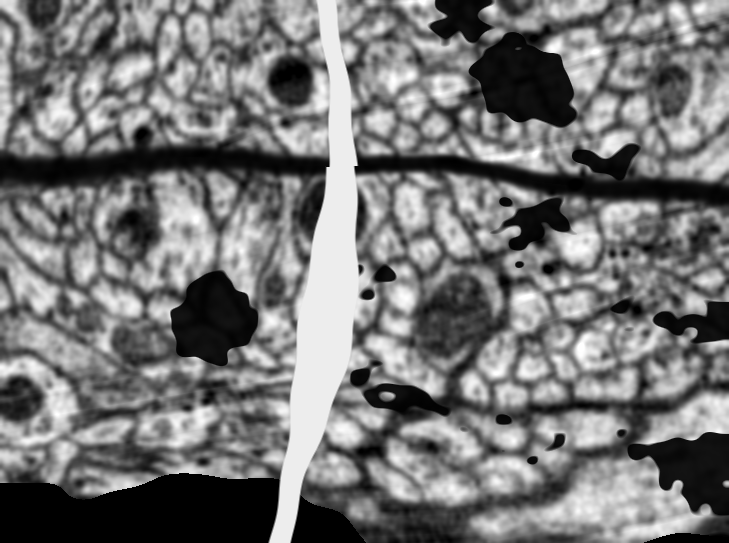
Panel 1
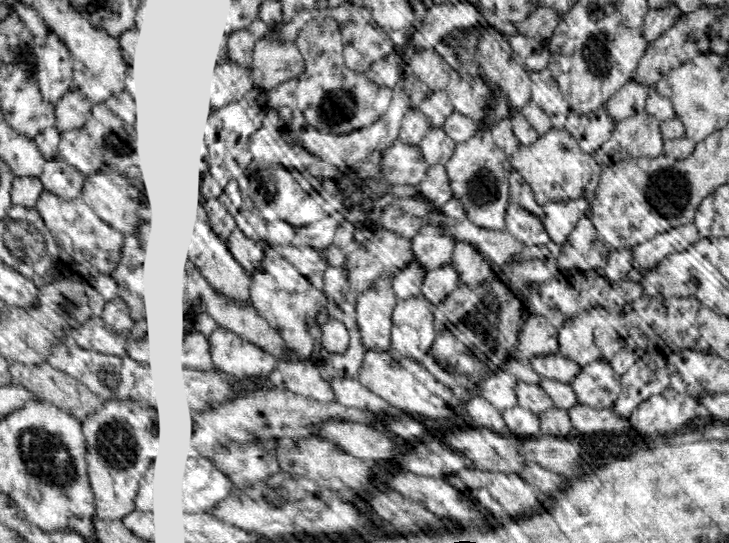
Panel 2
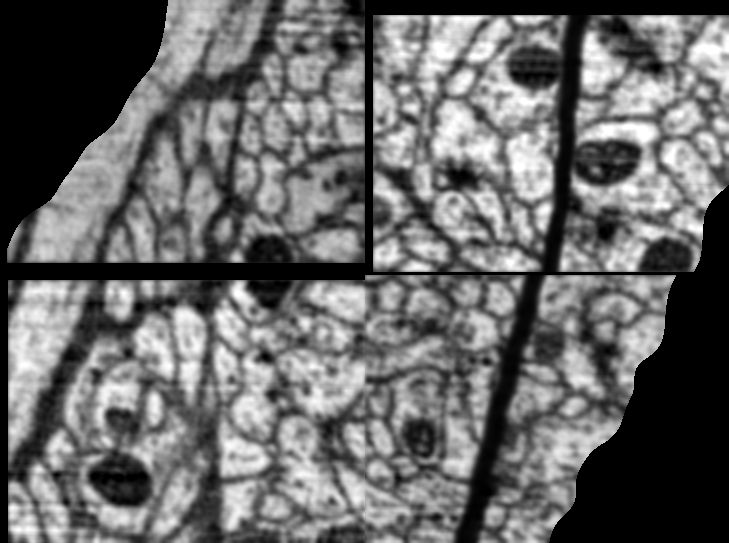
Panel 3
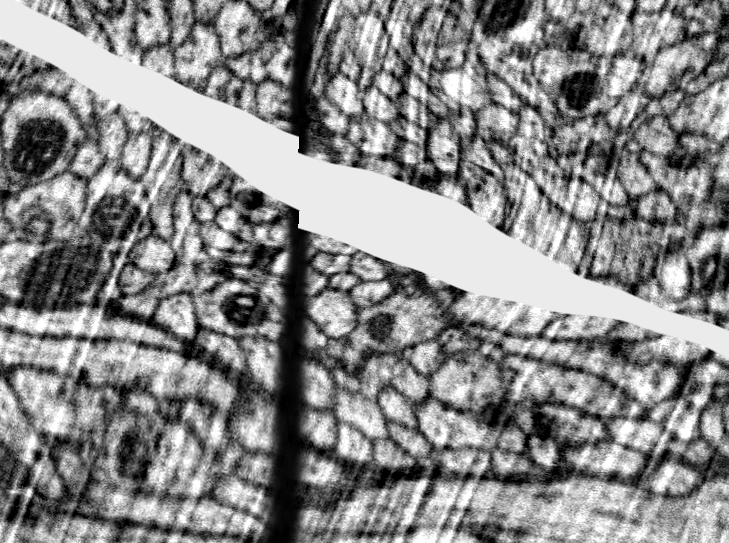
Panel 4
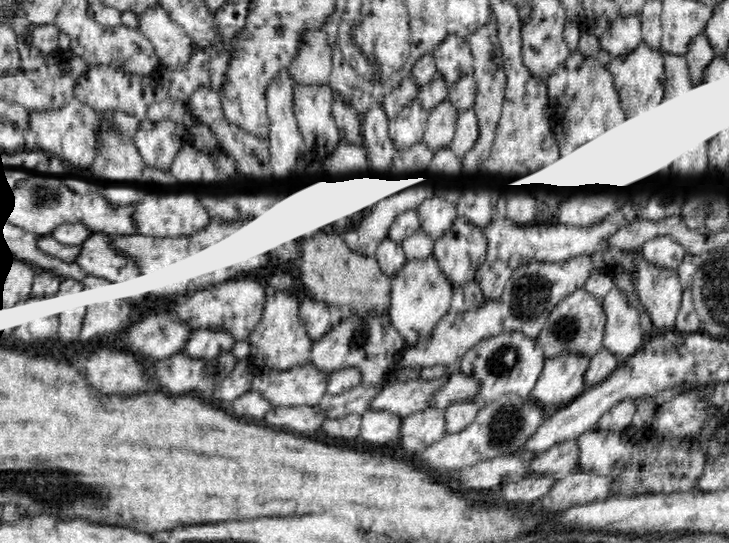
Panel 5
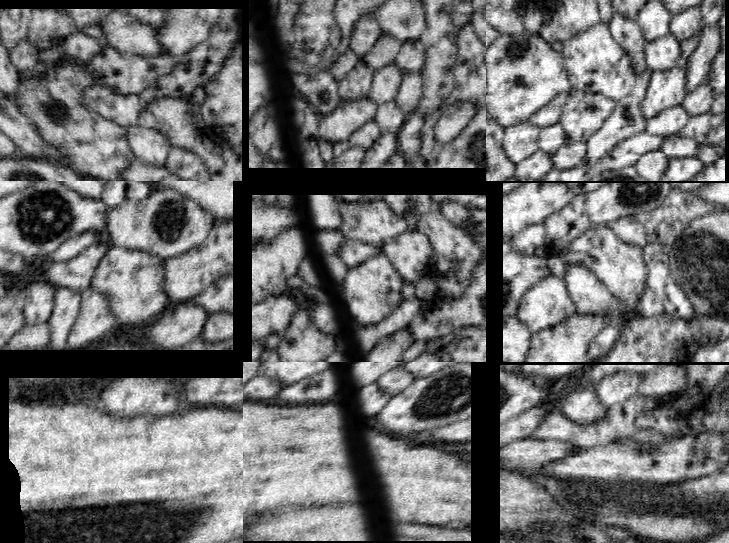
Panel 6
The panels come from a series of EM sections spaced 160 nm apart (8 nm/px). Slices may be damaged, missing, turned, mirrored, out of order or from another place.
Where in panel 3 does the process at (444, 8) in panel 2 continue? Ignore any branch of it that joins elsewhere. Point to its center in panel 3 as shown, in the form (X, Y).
(612, 304)

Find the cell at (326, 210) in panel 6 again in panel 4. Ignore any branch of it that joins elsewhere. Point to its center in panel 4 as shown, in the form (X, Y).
(478, 155)

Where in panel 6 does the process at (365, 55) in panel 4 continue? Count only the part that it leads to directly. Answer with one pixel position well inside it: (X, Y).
(400, 19)

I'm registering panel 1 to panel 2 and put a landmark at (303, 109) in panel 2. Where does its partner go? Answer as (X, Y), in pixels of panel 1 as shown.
(258, 82)

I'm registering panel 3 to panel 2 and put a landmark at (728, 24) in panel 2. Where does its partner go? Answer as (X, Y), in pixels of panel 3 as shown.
(664, 54)

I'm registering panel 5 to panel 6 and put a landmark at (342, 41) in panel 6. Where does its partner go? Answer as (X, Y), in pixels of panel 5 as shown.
(402, 61)

